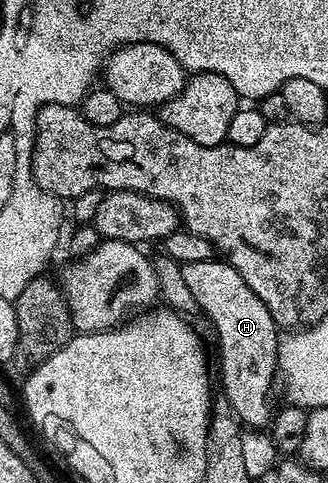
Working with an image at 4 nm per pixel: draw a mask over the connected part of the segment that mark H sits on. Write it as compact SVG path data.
M215 257L212 261L192 261L182 264L184 281L192 297L196 297L199 312L210 318L218 334L218 355L222 358L222 387L230 409L247 428L262 429L272 418L270 390L276 387L278 370L278 340L280 328L272 313L244 285L244 277L232 264Z

